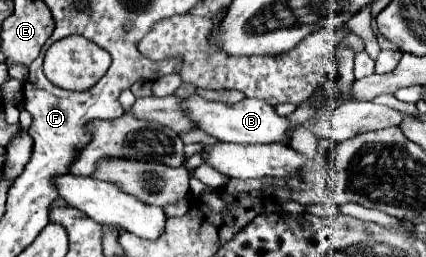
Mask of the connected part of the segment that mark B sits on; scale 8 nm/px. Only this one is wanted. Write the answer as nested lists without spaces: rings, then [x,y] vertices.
[[[192,95],[188,99],[182,99],[182,105],[188,113],[188,117],[198,123],[198,127],[210,135],[214,135],[220,141],[228,141],[228,143],[290,143],[288,139],[288,129],[290,129],[290,121],[286,117],[280,117],[272,105],[268,105],[266,101],[258,101],[258,99],[244,99],[240,103],[234,105],[226,105],[226,103],[210,103],[204,101],[198,95]]]

